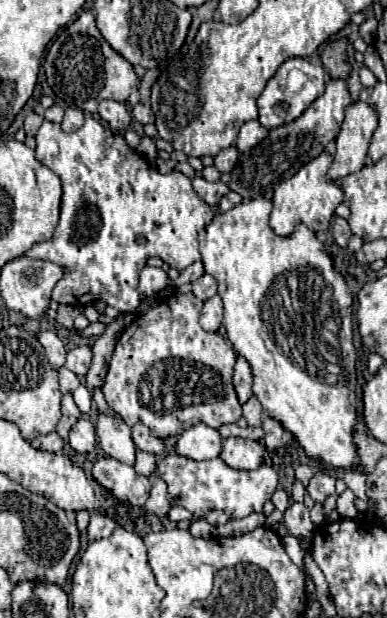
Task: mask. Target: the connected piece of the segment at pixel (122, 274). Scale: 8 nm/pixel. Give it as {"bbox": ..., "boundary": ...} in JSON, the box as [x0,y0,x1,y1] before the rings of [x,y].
{"bbox":[26,116,214,314],"boundary":[[[86,116],[84,126],[70,134],[62,132],[60,124],[46,122],[36,134],[36,144],[36,158],[62,180],[60,222],[54,236],[48,242],[34,244],[26,252],[28,258],[48,260],[62,268],[64,276],[54,286],[52,300],[72,306],[82,306],[88,300],[102,300],[108,306],[114,306],[120,314],[134,312],[140,304],[138,274],[150,256],[160,256],[170,268],[176,270],[184,270],[200,260],[198,235],[204,226],[212,222],[214,210],[198,198],[190,178],[186,178],[182,172],[174,170],[170,174],[160,174],[126,144],[122,134],[106,136],[102,124],[92,116]]]}

